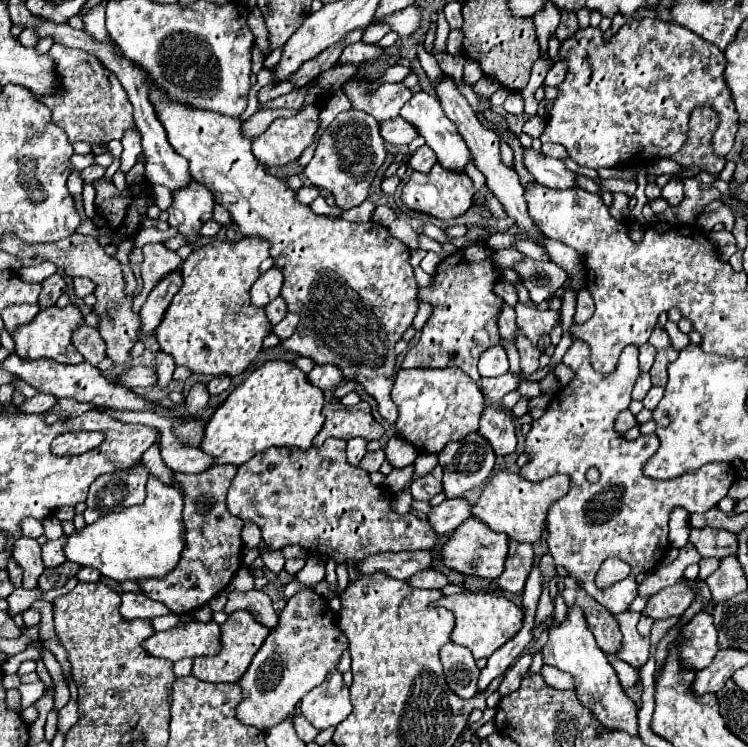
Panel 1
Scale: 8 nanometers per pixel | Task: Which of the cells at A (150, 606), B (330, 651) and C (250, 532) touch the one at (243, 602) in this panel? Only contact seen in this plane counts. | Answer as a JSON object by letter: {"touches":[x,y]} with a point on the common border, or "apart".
{"A":"apart","B":{"touches":[278,623]},"C":"apart"}

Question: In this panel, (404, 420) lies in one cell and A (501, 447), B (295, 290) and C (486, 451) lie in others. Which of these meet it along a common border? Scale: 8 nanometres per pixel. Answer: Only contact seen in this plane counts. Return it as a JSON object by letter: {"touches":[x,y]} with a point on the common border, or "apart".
{"A":{"touches":[479,418]},"B":{"touches":[392,400]},"C":{"touches":[457,440]}}

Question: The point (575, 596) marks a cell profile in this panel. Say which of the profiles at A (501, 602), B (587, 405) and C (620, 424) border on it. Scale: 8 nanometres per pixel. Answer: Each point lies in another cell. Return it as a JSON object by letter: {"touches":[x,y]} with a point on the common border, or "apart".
{"A":"apart","B":{"touches":[597,601]},"C":"apart"}

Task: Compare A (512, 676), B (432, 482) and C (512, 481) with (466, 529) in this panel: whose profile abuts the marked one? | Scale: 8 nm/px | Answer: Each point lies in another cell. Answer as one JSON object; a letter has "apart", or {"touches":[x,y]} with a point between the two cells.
{"A":"apart","B":"apart","C":{"touches":[489,527]}}

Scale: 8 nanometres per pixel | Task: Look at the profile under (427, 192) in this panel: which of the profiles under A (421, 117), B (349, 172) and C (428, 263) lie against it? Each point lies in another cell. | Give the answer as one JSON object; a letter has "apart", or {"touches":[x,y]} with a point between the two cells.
{"A":{"touches":[448,168]},"B":"apart","C":"apart"}

